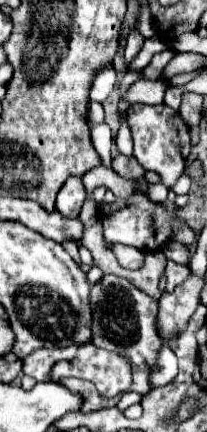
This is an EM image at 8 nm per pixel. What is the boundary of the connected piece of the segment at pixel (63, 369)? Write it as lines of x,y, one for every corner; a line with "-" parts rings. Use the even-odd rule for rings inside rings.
82,345
72,361
58,361
52,369
52,375
54,381
62,377
88,379
96,385
101,395
112,398
130,387
132,365
128,359
116,353
98,349
94,345

